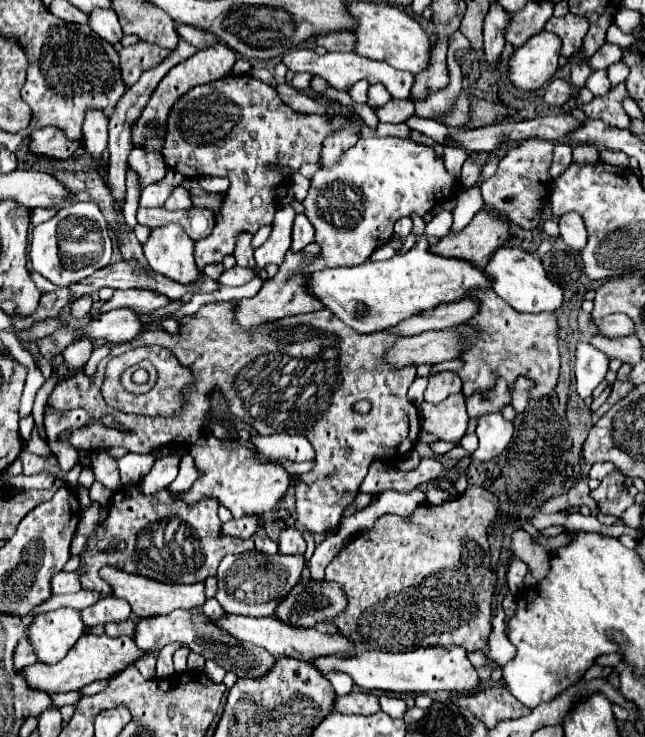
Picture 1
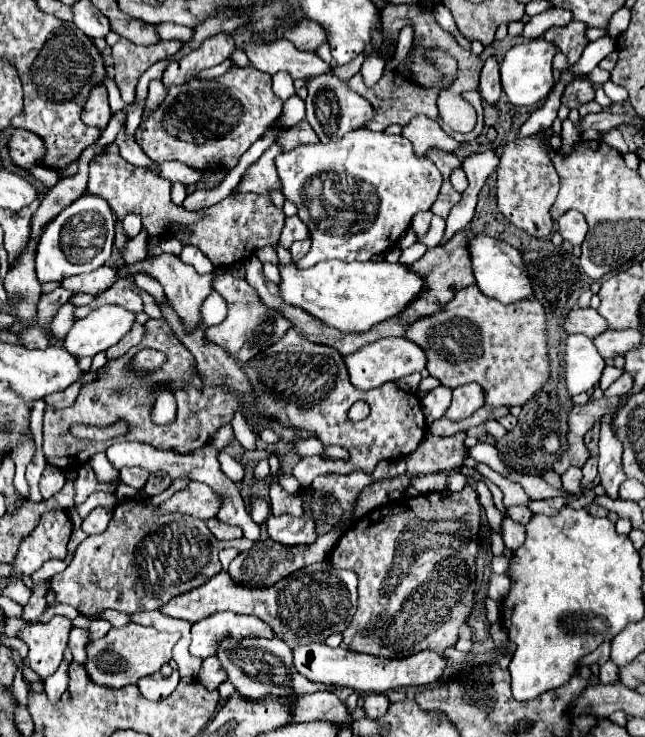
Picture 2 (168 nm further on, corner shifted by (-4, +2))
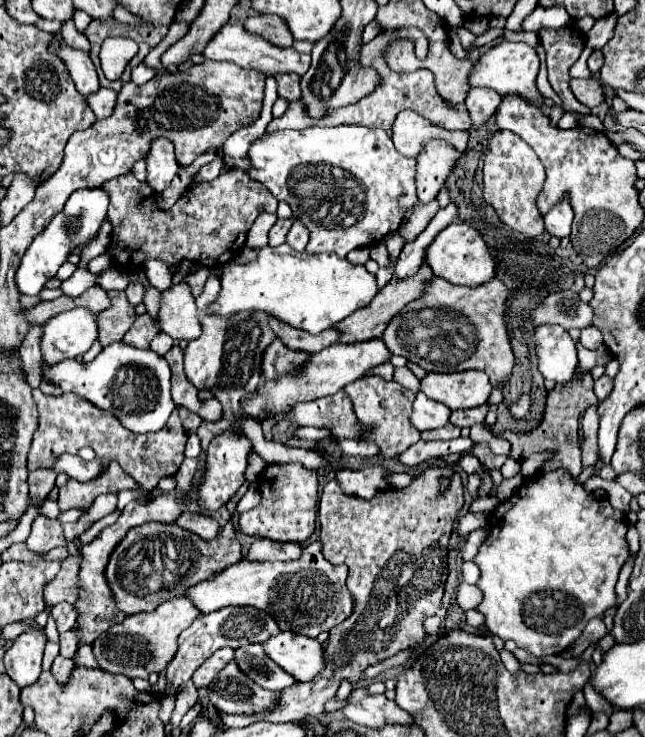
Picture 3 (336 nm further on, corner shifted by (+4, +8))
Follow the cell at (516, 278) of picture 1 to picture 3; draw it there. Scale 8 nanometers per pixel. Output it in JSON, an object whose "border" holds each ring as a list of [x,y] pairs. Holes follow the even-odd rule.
{"border":[[[452,222],[450,226],[446,226],[446,230],[442,230],[426,248],[424,262],[432,268],[434,276],[444,278],[452,284],[480,286],[494,278],[494,258],[490,256],[490,250],[486,248],[482,236],[464,222]]]}

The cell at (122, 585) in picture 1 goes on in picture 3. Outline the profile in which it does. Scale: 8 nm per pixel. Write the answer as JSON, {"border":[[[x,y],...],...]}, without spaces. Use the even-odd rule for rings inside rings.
{"border":[[[320,542],[308,544],[302,558],[294,562],[242,560],[240,564],[216,574],[212,580],[204,580],[190,588],[186,594],[204,614],[220,610],[222,606],[254,606],[258,610],[270,608],[280,630],[316,638],[320,632],[332,630],[336,624],[344,622],[354,608],[354,598],[346,588],[348,568],[344,564],[334,566],[326,562],[320,548]]]}

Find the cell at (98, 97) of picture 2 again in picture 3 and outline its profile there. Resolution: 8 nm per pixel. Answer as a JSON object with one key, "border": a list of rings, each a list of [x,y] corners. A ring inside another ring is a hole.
{"border":[[[54,34],[52,42],[50,42],[50,52],[52,54],[58,54],[58,58],[62,58],[62,62],[66,62],[68,74],[72,76],[76,88],[84,96],[92,94],[92,92],[96,92],[100,88],[98,76],[96,76],[96,70],[94,70],[94,64],[90,60],[88,52],[68,46],[64,42],[64,38],[58,36],[58,34]]]}

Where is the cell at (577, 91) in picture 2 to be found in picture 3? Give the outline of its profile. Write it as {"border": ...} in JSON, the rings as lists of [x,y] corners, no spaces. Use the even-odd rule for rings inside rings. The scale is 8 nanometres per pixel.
{"border":[[[586,78],[586,80],[570,80],[570,88],[576,96],[578,102],[586,104],[588,108],[600,106],[604,102],[604,90],[602,84],[596,78]]]}

